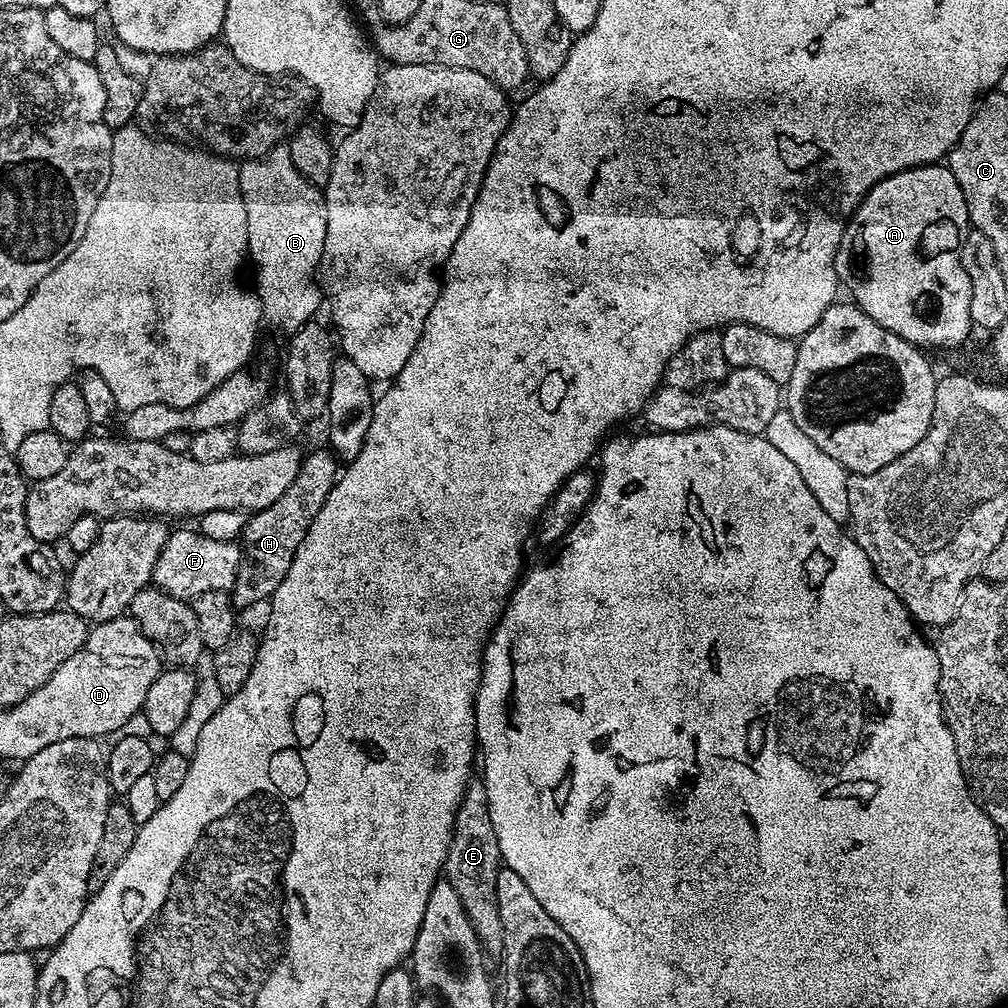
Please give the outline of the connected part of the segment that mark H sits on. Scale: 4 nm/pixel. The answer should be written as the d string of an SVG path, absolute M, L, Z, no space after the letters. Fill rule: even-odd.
M327 447L324 448L317 452L309 451L305 455L298 470L298 478L290 482L286 494L282 494L274 506L266 506L266 510L253 512L245 519L240 569L236 585L230 590L237 609L248 608L259 600L267 601L274 590L282 586L282 578L286 578L286 570L290 570L290 562L294 562L294 554L302 538L306 538L306 530L310 530L310 522L318 518L318 510L322 510L338 479L337 457Z

